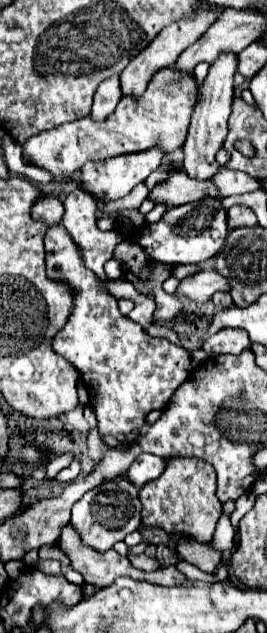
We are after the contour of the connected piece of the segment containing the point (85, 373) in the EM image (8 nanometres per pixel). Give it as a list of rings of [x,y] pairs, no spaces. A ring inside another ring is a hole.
[[[62,223],[48,227],[44,245],[46,245],[46,267],[48,267],[50,279],[68,283],[74,289],[74,303],[76,303],[68,323],[56,333],[52,349],[78,369],[90,393],[90,403],[98,419],[100,435],[114,435],[114,437],[128,435],[132,429],[138,429],[144,425],[144,419],[150,411],[166,407],[174,391],[188,379],[192,371],[189,352],[166,339],[150,337],[138,323],[130,321],[118,311],[116,299],[102,287],[96,275],[84,267],[82,255],[74,245],[74,241],[70,239],[68,231],[62,227]]]

